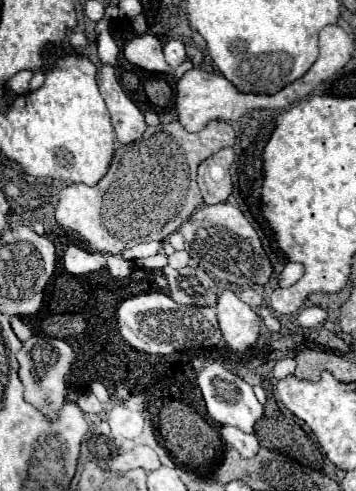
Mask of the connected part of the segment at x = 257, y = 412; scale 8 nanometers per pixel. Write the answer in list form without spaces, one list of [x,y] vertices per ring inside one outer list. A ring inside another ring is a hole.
[[[213,361],[203,367],[197,375],[199,389],[203,393],[203,401],[207,407],[207,415],[219,425],[235,425],[247,433],[253,433],[253,425],[263,417],[263,405],[257,401],[251,385],[237,377],[235,373],[227,371],[221,363]]]

